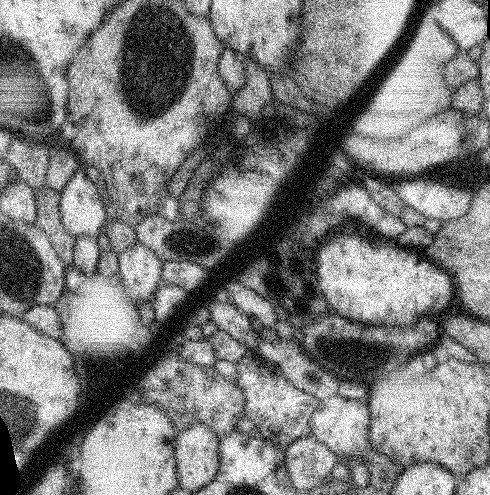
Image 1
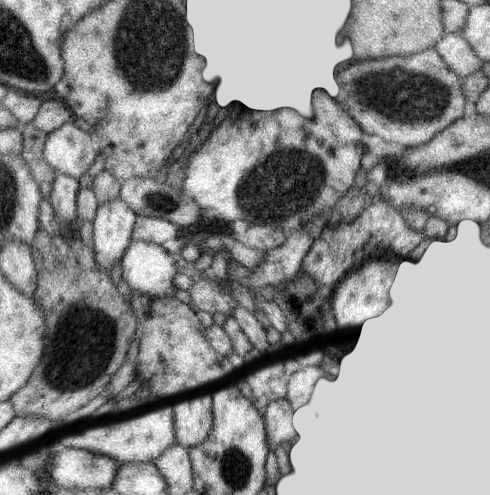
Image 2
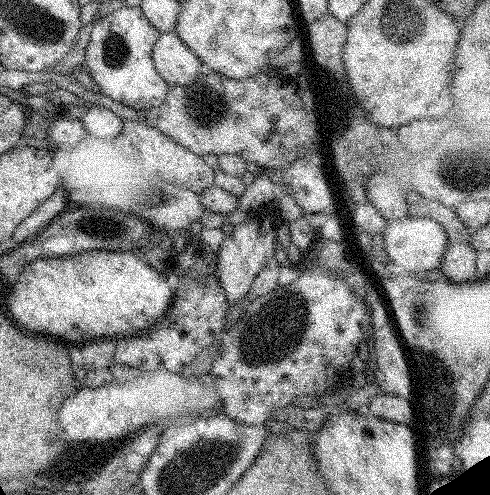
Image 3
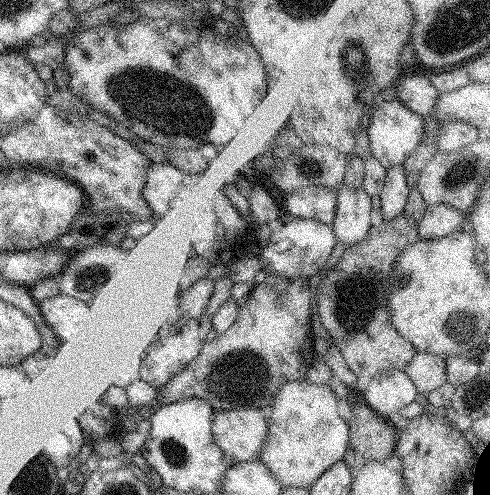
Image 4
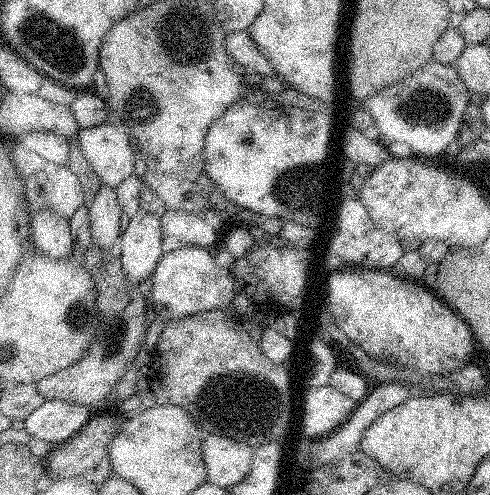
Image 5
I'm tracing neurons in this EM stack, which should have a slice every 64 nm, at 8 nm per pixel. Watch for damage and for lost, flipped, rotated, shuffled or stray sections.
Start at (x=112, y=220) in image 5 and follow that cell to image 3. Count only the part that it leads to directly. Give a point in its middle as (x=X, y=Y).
(x=386, y=199)

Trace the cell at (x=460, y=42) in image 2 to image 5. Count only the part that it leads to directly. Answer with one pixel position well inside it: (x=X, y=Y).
(x=482, y=70)

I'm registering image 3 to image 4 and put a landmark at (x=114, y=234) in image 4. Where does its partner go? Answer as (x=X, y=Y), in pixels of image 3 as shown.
(x=184, y=241)

